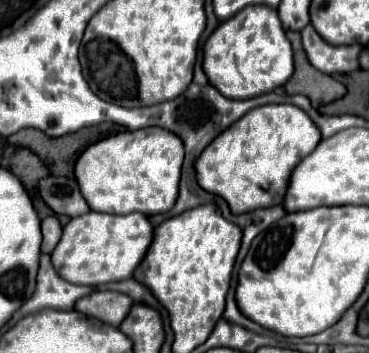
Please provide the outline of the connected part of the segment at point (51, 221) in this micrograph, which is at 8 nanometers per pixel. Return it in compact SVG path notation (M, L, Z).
M46 217L42 221L42 253L52 253L62 237L62 227L56 217Z

